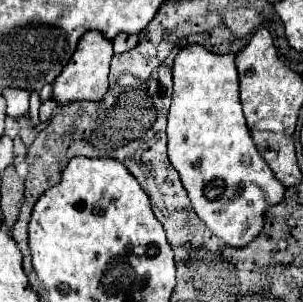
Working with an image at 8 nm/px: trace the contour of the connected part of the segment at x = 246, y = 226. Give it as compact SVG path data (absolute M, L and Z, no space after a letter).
M200 44L186 46L174 58L174 92L168 112L168 156L172 166L180 172L182 184L192 200L198 218L210 228L210 232L222 238L228 246L242 248L250 244L264 228L264 214L270 206L284 200L286 188L272 176L266 160L260 156L256 144L252 142L250 130L246 126L242 104L240 104L240 84L238 70L234 64L234 54L212 54Z

